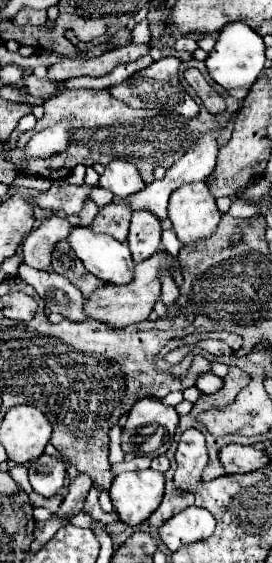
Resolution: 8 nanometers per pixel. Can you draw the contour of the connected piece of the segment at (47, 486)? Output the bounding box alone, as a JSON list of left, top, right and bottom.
[28,455,66,497]

